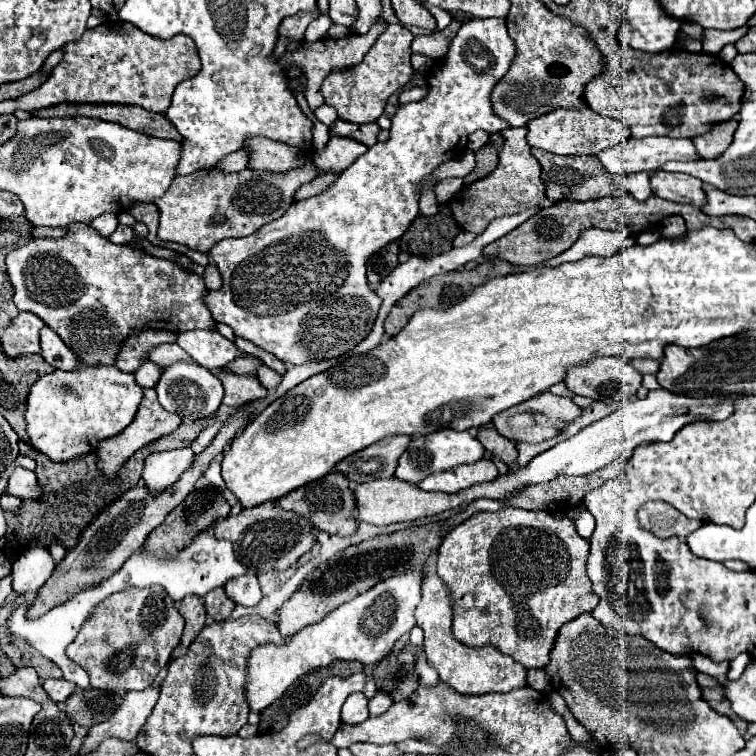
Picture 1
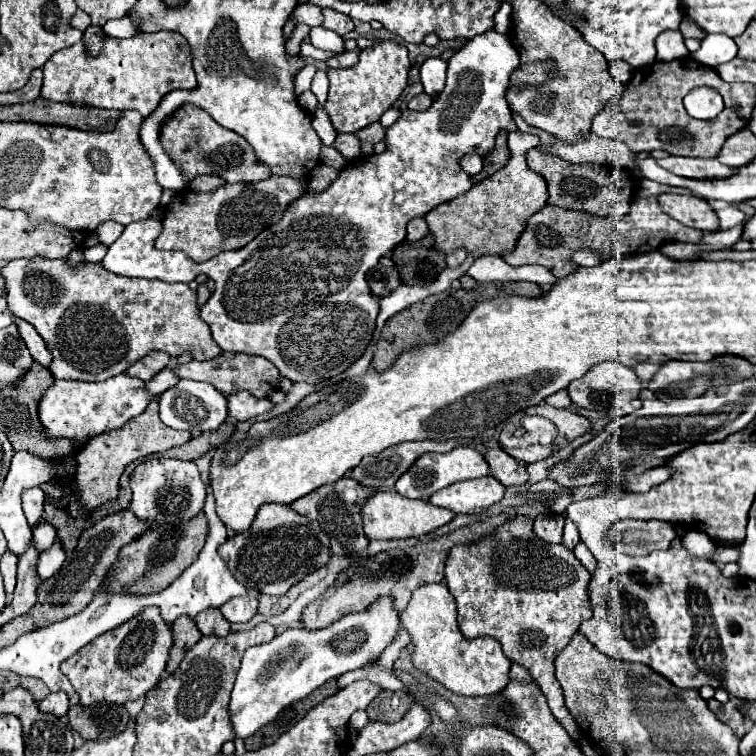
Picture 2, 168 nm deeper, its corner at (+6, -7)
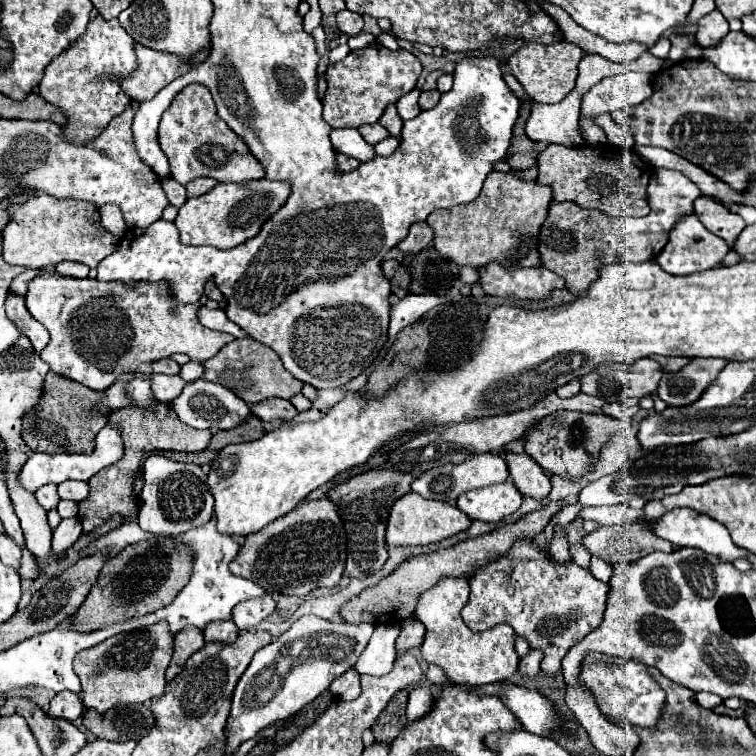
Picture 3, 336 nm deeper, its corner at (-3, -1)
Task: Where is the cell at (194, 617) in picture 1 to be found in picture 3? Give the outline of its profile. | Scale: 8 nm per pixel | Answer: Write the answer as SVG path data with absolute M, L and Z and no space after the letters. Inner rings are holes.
M190 625L190 627L182 629L180 633L176 633L176 635L174 635L174 655L172 655L172 661L170 661L170 665L168 665L166 679L168 679L168 681L174 679L174 677L182 671L186 659L188 659L194 651L198 651L204 643L206 643L206 641L204 641L202 629L198 629L198 627L194 627L194 625Z

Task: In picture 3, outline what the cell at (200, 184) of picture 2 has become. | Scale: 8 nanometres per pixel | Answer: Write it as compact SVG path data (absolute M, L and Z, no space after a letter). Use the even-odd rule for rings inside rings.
M200 177L200 179L194 179L186 185L186 191L188 191L188 197L200 197L204 193L208 193L218 181L216 179L210 179L210 177Z

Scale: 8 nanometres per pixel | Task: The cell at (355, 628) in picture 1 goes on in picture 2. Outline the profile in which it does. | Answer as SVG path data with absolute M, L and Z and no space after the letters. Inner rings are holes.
M389 597L379 599L363 613L345 615L325 629L287 629L269 643L249 647L243 655L229 703L235 737L251 737L263 725L271 723L285 707L305 699L326 681L377 659L397 635L397 627L399 613Z

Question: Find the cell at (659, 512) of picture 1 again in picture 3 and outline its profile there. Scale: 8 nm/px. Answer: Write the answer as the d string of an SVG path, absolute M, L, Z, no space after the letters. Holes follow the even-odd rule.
M644 521L630 525L602 525L600 529L588 533L582 543L590 555L596 555L612 565L636 561L652 551L670 553L674 549L670 541L658 537Z

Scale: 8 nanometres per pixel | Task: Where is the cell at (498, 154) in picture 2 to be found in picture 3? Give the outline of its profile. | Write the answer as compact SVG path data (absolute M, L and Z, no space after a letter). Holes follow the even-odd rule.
M522 101L522 107L520 107L520 115L516 119L516 125L514 125L514 133L512 133L512 143L510 143L510 149L508 149L508 157L506 157L506 163L512 167L512 169L530 169L534 163L536 163L536 147L534 147L534 141L530 141L524 133L524 125L526 125L526 119L530 115L530 101Z

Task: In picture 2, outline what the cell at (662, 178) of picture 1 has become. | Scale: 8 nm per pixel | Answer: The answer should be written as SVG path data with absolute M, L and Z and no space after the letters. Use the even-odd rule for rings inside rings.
M663 193L659 195L659 203L669 217L677 219L687 227L695 227L705 233L719 231L719 219L705 199L699 199L695 195Z

